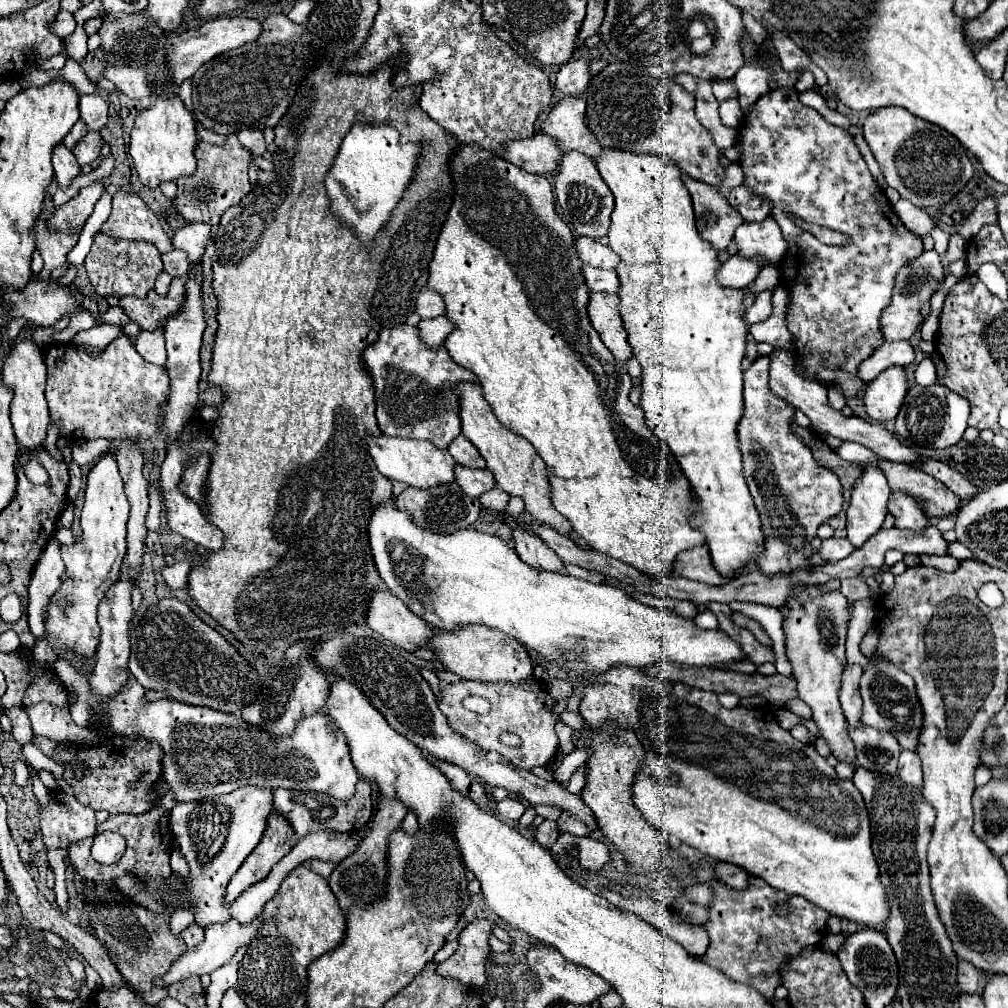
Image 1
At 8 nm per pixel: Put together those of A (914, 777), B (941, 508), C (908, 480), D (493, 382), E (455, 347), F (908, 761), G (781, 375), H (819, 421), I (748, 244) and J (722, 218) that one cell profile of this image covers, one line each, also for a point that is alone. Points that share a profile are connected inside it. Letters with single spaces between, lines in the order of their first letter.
A F
B C
D E
G H
I
J

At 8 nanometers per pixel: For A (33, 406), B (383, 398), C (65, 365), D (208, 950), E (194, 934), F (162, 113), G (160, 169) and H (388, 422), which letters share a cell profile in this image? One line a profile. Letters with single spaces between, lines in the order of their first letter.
A
B H
C
D
E
F G

